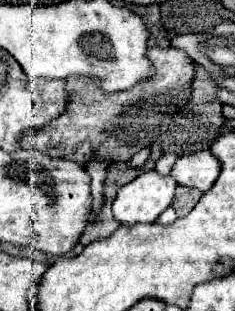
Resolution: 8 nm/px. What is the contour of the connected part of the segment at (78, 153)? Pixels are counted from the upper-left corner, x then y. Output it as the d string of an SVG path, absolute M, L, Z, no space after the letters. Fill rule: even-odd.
M152 47L146 51L154 67L154 75L136 83L134 87L118 93L104 93L96 79L76 75L68 77L68 109L48 123L46 129L26 133L22 143L26 149L36 149L44 155L64 157L76 163L88 163L90 159L100 161L130 161L140 149L148 147L156 141L170 125L170 119L176 111L182 109L184 101L188 101L192 89L192 59L174 47L158 49Z

